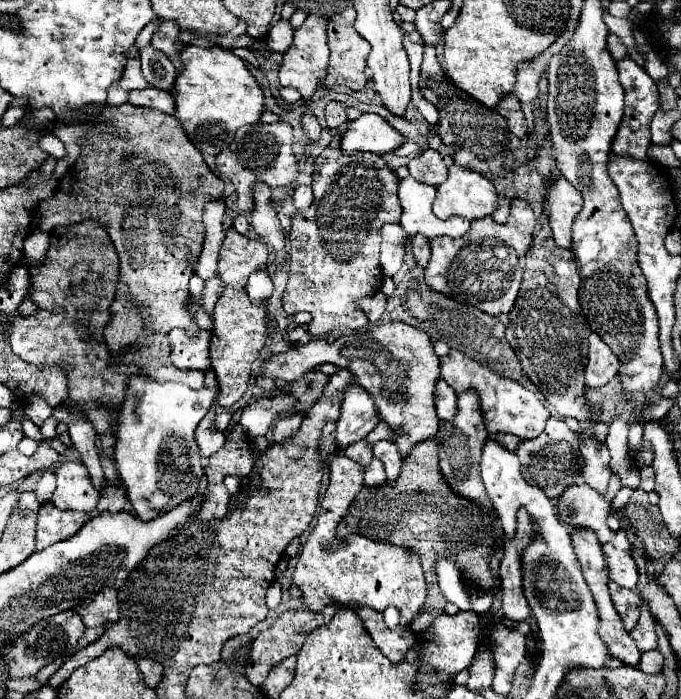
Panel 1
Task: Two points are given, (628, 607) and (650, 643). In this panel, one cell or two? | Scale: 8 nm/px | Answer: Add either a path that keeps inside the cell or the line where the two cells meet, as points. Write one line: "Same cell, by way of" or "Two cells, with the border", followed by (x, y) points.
Two cells, with the border (630, 632), (632, 632), (632, 629), (634, 629), (634, 627), (636, 626), (636, 623), (638, 622), (640, 616), (639, 604), (641, 598)

